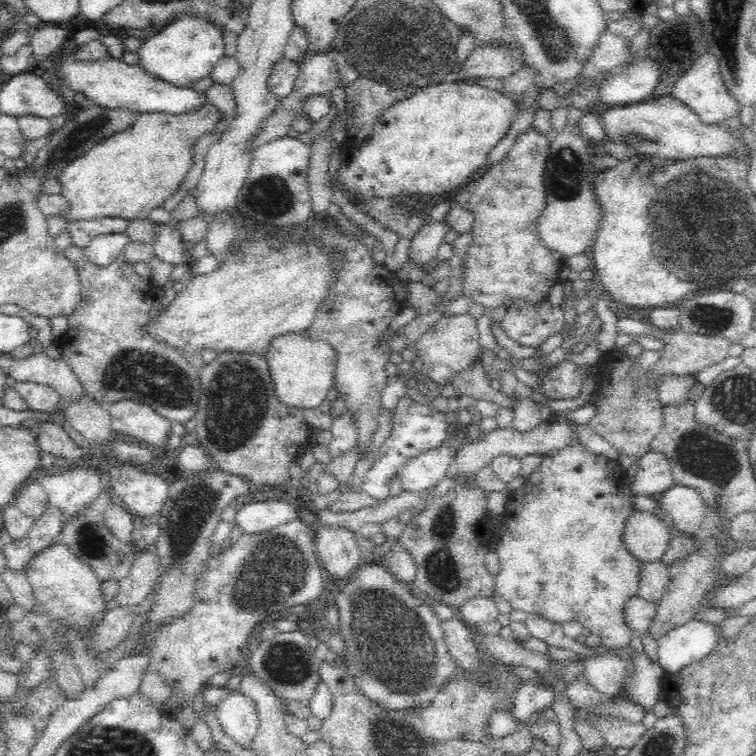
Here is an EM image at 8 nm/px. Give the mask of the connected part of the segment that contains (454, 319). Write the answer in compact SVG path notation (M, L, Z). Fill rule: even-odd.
M464 312L464 314L444 316L436 320L426 332L422 332L414 349L422 360L423 372L428 376L430 385L439 387L448 384L454 374L458 374L479 360L482 346L476 325L477 321L473 314Z

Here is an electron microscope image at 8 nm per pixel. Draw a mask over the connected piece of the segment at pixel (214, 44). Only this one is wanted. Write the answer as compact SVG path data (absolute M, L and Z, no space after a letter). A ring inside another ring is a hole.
M182 16L171 24L166 25L162 30L156 33L154 36L144 40L144 44L140 46L138 50L138 64L146 74L157 78L157 80L167 82L172 86L178 86L180 88L191 87L193 82L196 82L208 77L210 71L216 63L224 58L224 32L219 28L216 28L211 22L198 18L197 16Z

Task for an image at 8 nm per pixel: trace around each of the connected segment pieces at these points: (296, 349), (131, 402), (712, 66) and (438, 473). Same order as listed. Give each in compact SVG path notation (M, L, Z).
M308 328L276 337L266 350L266 361L280 402L312 409L324 402L328 390L334 385L338 366L334 347L324 339L314 339Z
M120 399L106 407L114 434L167 452L171 423L150 405L134 399Z
M702 52L692 62L692 66L674 82L670 96L674 96L676 100L690 107L698 115L700 121L704 123L727 122L728 118L738 116L742 109L725 92L724 85L721 84L717 60L716 58L712 58L708 52Z
M444 444L440 449L429 451L408 460L397 472L404 492L426 492L442 481L452 464L452 453Z

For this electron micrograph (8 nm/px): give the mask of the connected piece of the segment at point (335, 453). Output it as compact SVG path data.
M345 407L344 412L338 418L331 420L332 438L327 448L332 459L342 456L344 452L352 450L354 446L359 444L356 422L355 412L350 407Z

